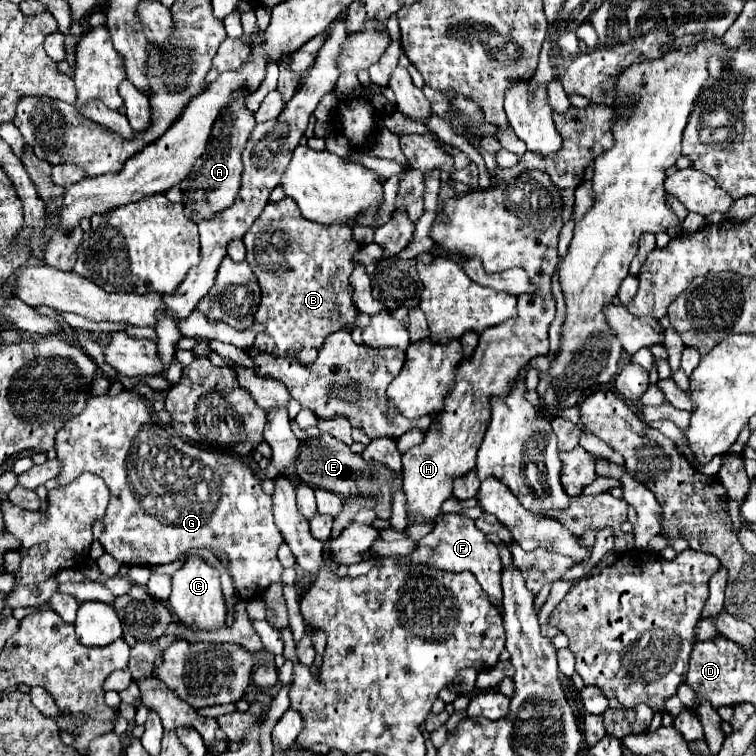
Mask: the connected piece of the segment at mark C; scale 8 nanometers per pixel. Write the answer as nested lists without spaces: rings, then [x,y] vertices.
[[[188,556],[172,574],[172,594],[168,598],[170,610],[174,612],[176,620],[192,626],[194,630],[220,630],[226,620],[226,604],[224,594],[220,588],[220,572],[210,566],[202,556]]]

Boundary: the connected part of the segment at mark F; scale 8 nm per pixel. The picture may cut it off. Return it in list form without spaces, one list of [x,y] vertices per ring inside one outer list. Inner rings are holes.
[[[442,514],[436,520],[434,530],[424,536],[420,540],[420,548],[414,554],[404,556],[404,560],[412,560],[412,562],[424,562],[428,566],[436,566],[440,570],[448,570],[448,572],[472,572],[476,576],[476,580],[480,582],[480,586],[484,588],[484,592],[488,594],[490,602],[496,608],[500,606],[500,598],[502,598],[502,590],[500,590],[500,574],[502,574],[502,562],[498,556],[498,548],[490,542],[486,542],[484,532],[480,532],[474,524],[474,520],[460,516],[460,514]]]

